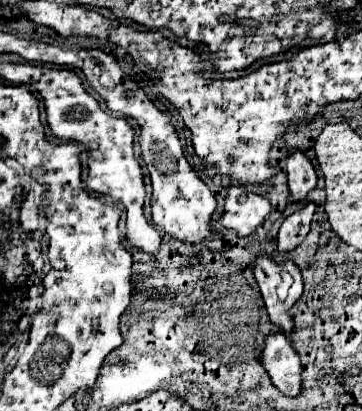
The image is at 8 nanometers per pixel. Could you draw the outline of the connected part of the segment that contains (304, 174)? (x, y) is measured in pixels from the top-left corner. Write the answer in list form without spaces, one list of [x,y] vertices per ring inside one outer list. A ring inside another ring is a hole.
[[[297,149],[287,155],[285,171],[287,171],[287,181],[289,181],[289,191],[295,201],[301,201],[303,197],[307,197],[309,191],[315,189],[317,175],[311,161],[305,157],[303,151]]]

